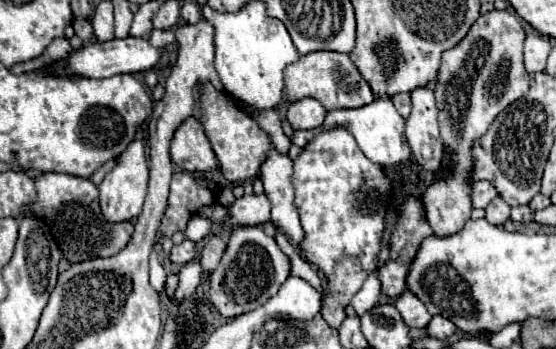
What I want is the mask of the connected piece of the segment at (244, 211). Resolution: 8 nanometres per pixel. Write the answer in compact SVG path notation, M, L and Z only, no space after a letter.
M264 193L244 195L236 199L234 205L230 205L232 215L226 224L231 226L260 225L264 221L270 221L270 209L272 205L268 203L268 197Z

